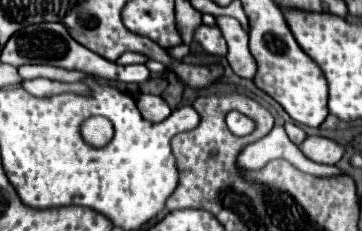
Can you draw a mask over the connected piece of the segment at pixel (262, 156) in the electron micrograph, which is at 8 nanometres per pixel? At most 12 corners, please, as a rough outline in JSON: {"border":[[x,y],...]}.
{"border":[[283,126],[239,154],[241,170],[261,170],[275,158],[313,176],[343,174],[317,164],[289,140]]}

